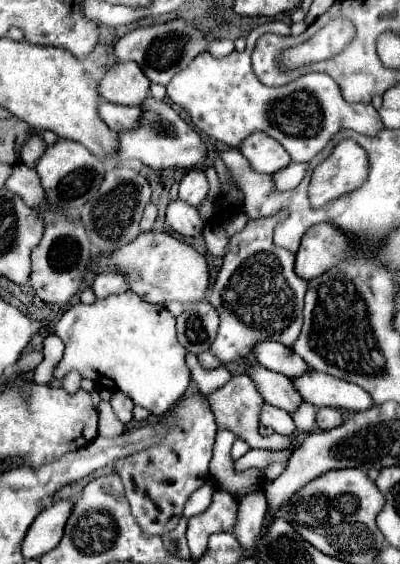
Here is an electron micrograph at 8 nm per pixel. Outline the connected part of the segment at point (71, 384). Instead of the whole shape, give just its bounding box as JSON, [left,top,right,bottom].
[63,371,81,393]

